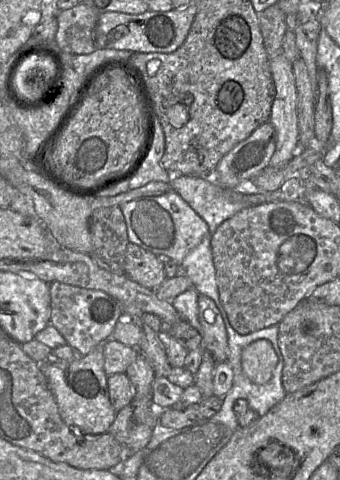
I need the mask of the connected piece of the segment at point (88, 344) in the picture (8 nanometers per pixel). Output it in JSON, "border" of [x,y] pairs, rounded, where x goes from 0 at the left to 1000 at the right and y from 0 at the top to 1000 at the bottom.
{"border":[[[156,588],[147,590],[147,617],[147,675],[176,692],[197,717],[244,742],[326,704],[338,677],[362,656],[356,633],[303,606]]]}

